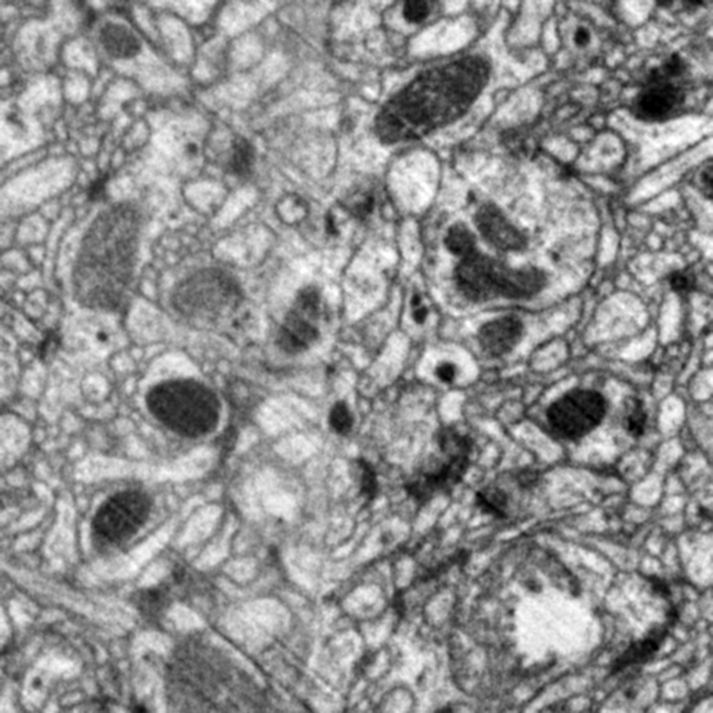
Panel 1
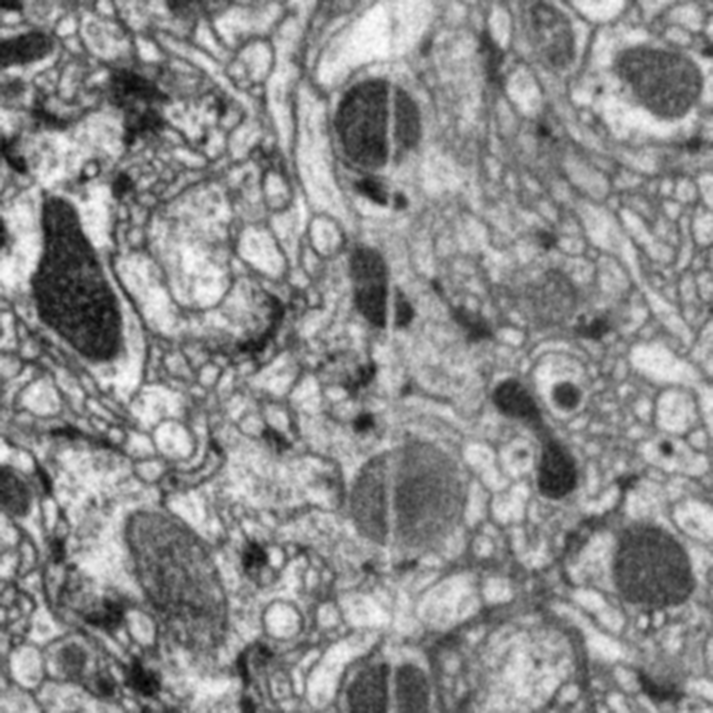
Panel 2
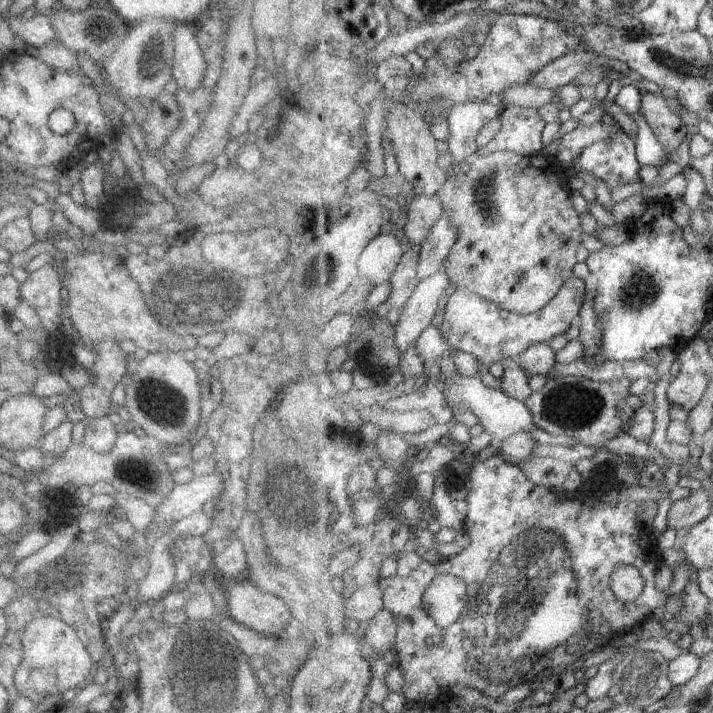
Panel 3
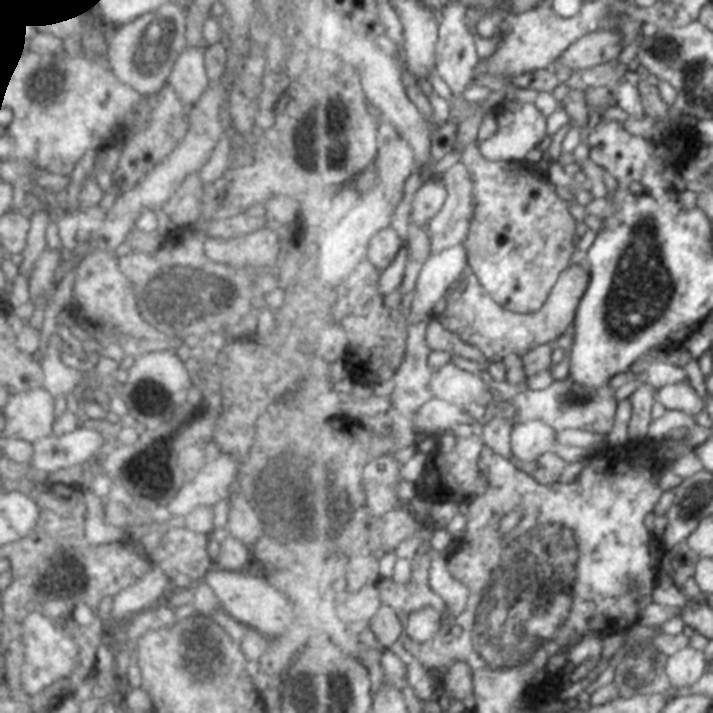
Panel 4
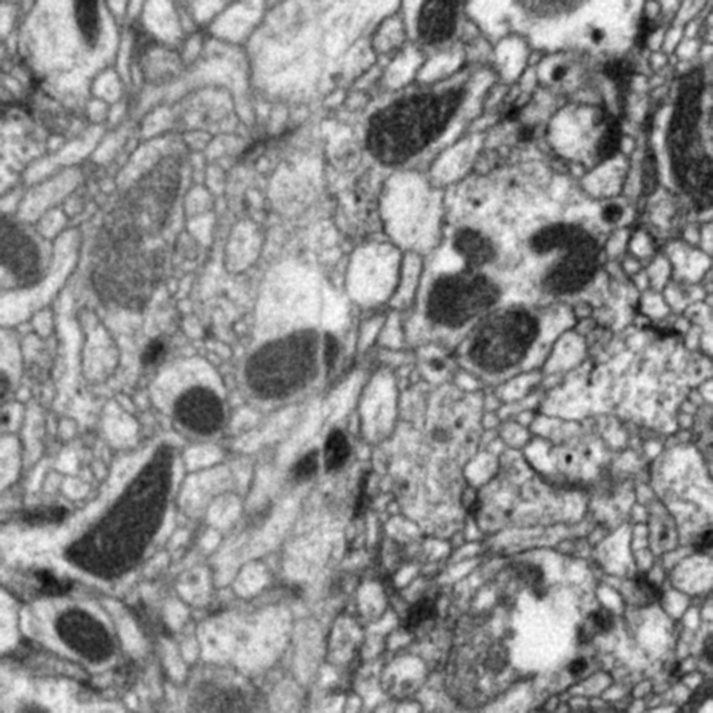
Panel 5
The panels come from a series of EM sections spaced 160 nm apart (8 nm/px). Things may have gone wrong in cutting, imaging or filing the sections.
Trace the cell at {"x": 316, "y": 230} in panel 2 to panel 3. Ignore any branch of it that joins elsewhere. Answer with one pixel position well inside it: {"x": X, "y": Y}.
{"x": 380, "y": 260}

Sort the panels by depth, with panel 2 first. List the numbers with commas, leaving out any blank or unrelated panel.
2, 4, 3, 1, 5

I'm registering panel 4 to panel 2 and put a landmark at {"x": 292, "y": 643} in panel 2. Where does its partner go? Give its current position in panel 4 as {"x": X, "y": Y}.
{"x": 420, "y": 643}

